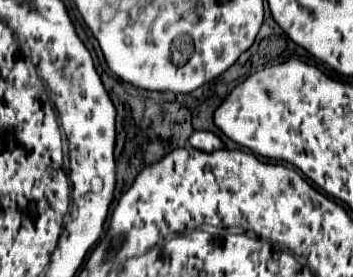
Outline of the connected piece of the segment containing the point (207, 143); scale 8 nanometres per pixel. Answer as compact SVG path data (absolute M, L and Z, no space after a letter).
M194 132L188 142L190 142L190 146L194 146L194 148L198 148L202 152L214 152L214 150L224 148L222 140L212 132Z

